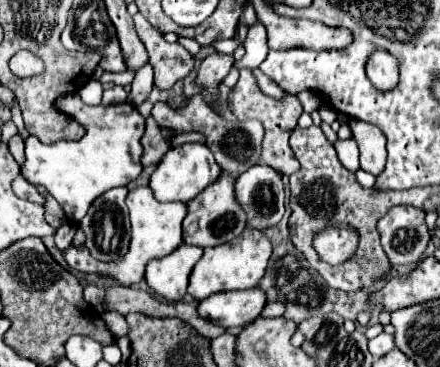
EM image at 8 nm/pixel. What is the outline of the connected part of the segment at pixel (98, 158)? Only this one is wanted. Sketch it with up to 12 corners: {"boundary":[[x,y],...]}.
{"boundary":[[129,102],[57,110],[73,142],[29,136],[21,176],[79,222],[91,202],[135,180],[145,118]]}

